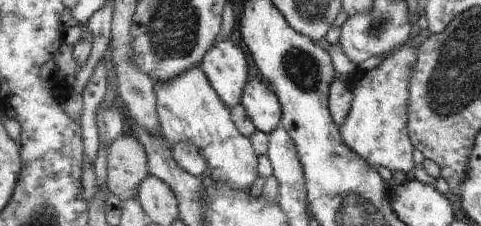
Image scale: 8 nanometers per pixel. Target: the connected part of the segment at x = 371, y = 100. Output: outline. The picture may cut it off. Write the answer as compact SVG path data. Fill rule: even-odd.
M416 28L405 43L383 56L383 60L377 67L363 71L363 76L351 88L351 106L349 106L347 116L343 119L343 124L339 126L339 132L343 144L351 149L351 152L355 152L361 160L365 160L370 167L383 166L392 172L403 172L404 174L413 170L411 154L413 154L414 148L407 132L407 84L409 84L409 78L413 72L413 64L417 60L417 48L421 46L421 42L425 38L429 38L431 35L432 33L427 28Z

